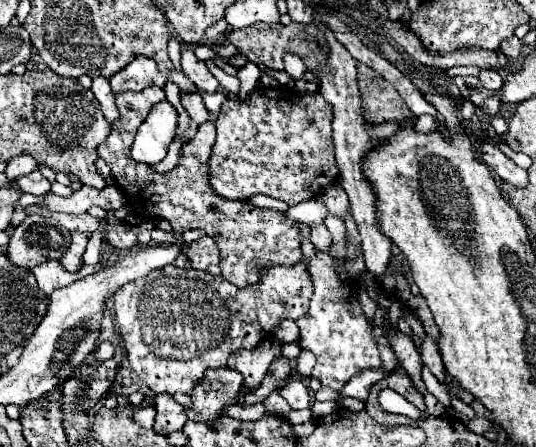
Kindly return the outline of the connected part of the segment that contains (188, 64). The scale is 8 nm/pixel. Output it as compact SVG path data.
M189 49L181 51L181 71L199 87L201 93L215 93L215 89L219 87L219 81L211 75L207 65L201 59L197 59L195 53Z

